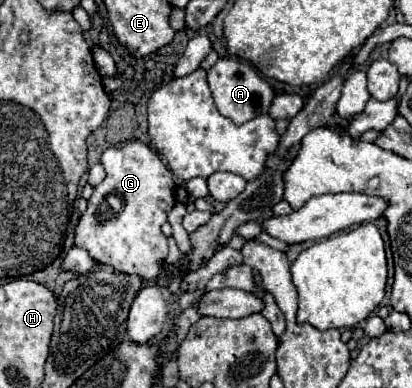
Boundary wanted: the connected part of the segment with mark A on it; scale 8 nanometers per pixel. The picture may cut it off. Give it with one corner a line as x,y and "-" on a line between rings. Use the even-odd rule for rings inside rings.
219,59
209,71
207,71
209,87
215,99
215,105
221,115
229,117
235,125
241,125
249,119
255,119
259,115
265,115
271,101
273,101
273,89
265,79
257,75
257,71
245,63
245,61
235,61
235,59

